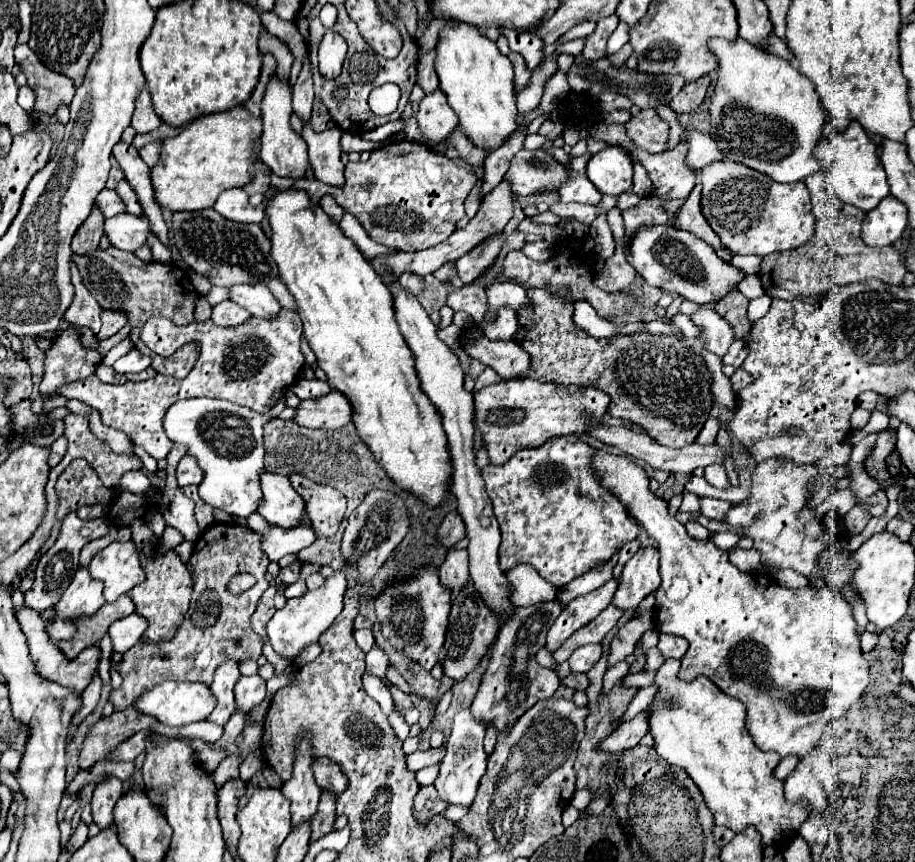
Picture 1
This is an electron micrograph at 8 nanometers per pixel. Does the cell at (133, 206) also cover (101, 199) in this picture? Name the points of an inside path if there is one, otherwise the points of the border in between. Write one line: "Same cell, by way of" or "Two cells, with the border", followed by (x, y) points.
Two cells, with the border (115, 190), (118, 193), (118, 196), (120, 196), (120, 198), (124, 201), (127, 213)

